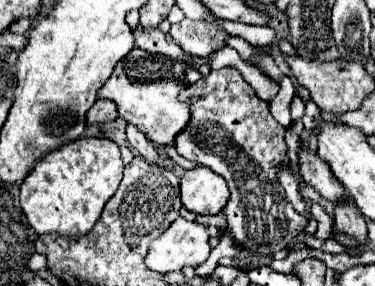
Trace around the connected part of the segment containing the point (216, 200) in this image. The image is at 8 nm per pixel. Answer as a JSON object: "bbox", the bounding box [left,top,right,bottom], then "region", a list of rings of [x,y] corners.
{"bbox":[180,166,228,214],"region":[[[196,166],[180,178],[180,198],[186,210],[194,214],[218,214],[228,202],[224,178],[206,166]]]}

